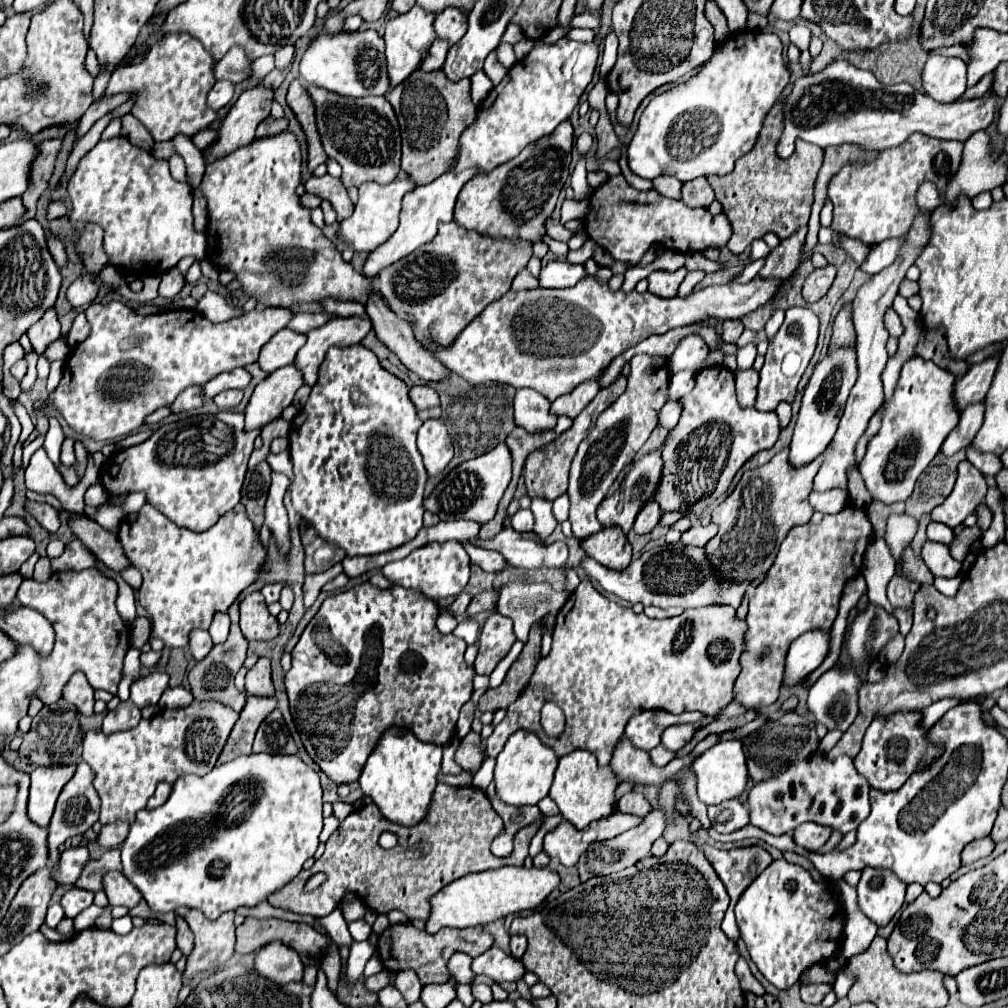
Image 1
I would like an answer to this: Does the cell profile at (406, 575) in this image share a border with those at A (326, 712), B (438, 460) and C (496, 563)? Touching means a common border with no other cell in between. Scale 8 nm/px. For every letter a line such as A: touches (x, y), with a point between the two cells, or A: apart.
A: touches (417, 589)
B: apart
C: touches (466, 552)

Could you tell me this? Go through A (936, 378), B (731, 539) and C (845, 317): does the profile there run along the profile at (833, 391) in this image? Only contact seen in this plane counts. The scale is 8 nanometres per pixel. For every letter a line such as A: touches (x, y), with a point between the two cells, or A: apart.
A: apart
B: touches (804, 463)
C: touches (842, 345)

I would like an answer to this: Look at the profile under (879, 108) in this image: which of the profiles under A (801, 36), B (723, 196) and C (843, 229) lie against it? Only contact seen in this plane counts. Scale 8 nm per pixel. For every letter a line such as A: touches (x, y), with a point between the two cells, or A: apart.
A: apart
B: touches (795, 141)
C: touches (925, 135)

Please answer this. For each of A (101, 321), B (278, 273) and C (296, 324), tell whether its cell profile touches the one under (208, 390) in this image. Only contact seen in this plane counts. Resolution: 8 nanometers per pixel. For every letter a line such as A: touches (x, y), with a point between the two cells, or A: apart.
A: touches (220, 373)
B: apart
C: apart

